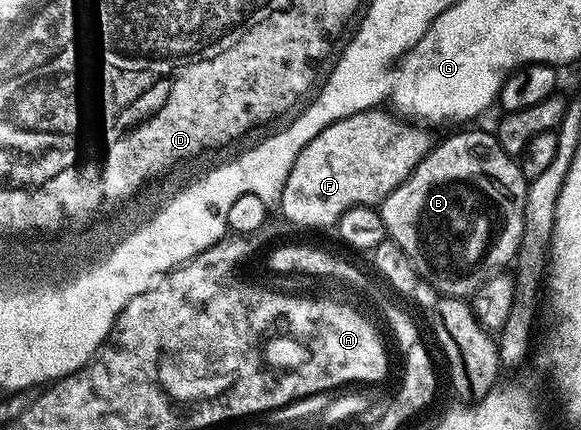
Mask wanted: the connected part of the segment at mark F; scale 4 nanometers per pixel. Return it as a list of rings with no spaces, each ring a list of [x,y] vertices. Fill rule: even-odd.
[[[382,107],[362,110],[332,122],[300,151],[280,202],[283,215],[292,224],[302,229],[337,226],[344,211],[357,205],[381,206],[385,197],[410,178],[415,167],[430,153],[432,140],[424,130],[384,110]]]

